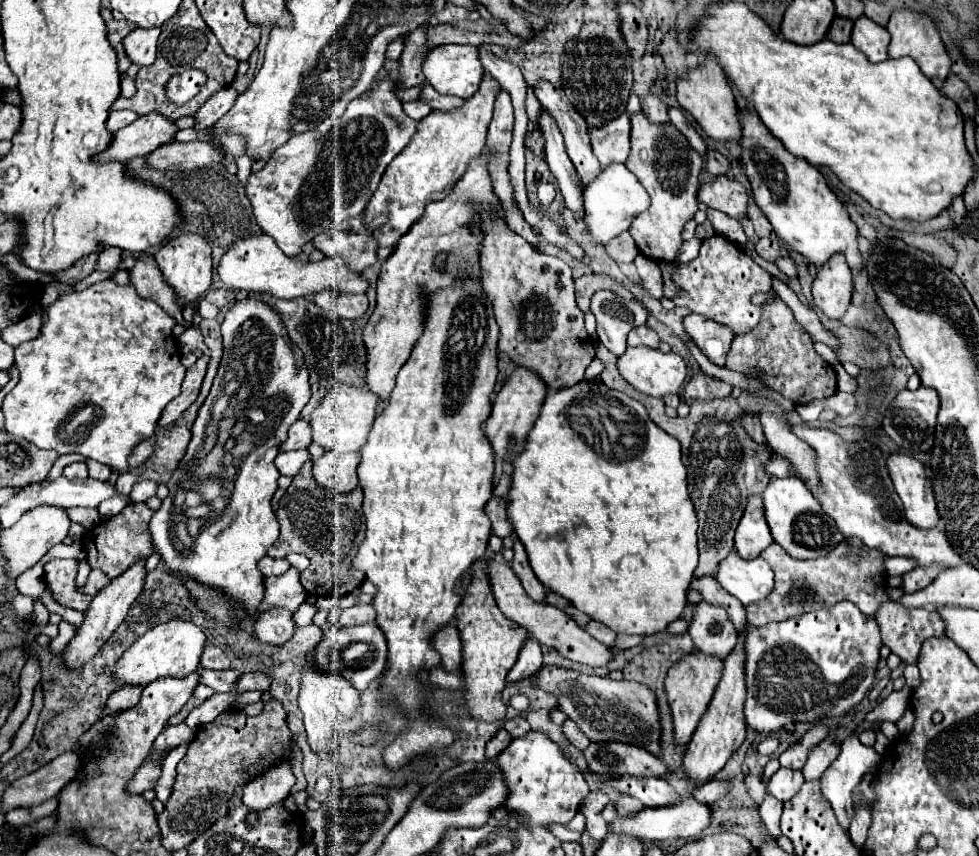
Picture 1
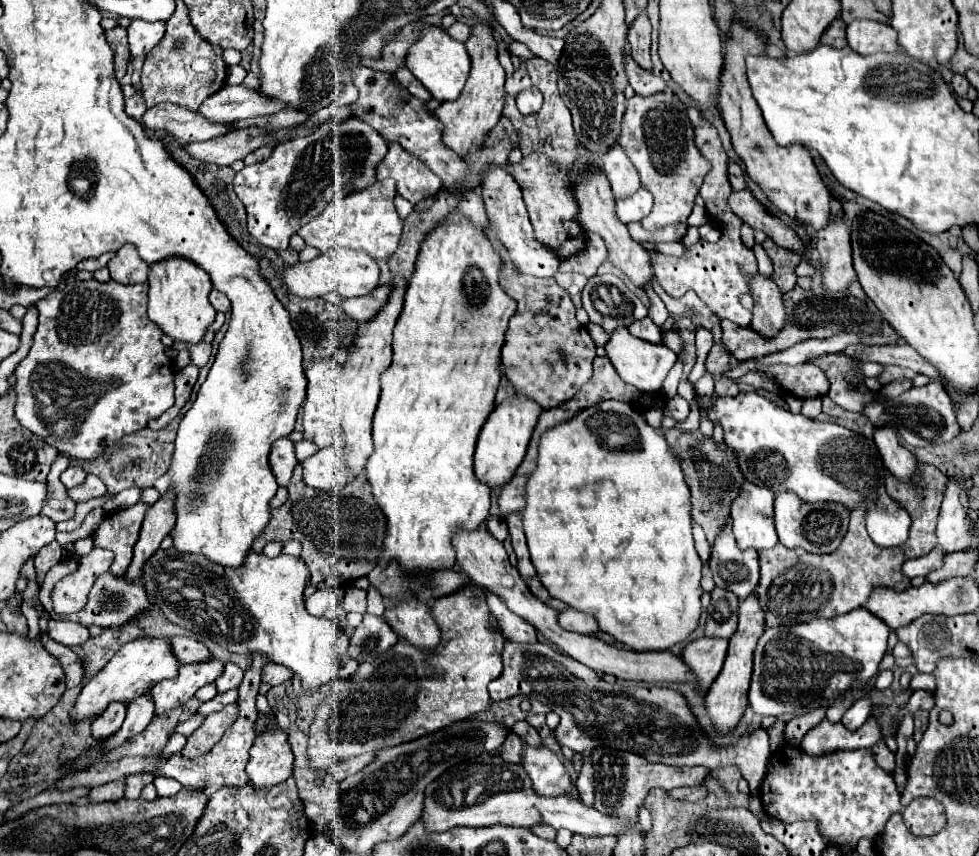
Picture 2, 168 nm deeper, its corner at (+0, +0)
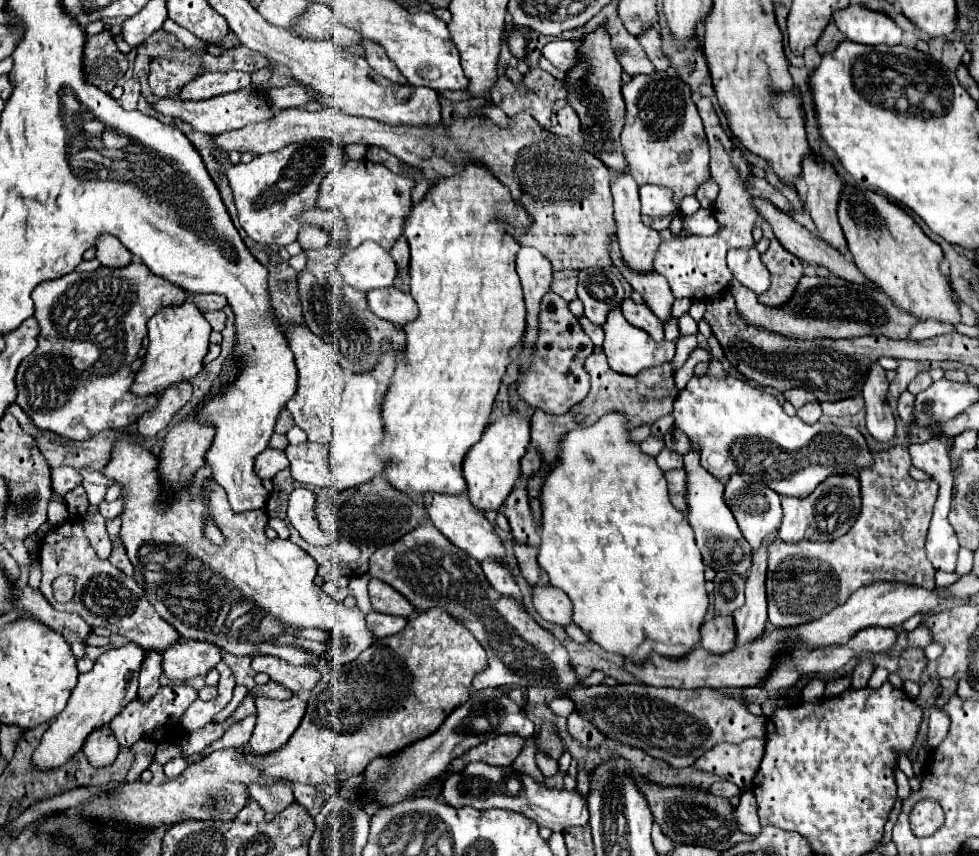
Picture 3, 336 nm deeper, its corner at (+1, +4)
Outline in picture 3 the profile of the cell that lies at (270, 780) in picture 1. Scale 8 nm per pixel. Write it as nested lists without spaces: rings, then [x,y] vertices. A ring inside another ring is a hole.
[[[292,696],[290,700],[256,698],[256,706],[258,720],[248,744],[254,756],[268,756],[274,750],[280,750],[300,726],[306,702],[298,696]]]

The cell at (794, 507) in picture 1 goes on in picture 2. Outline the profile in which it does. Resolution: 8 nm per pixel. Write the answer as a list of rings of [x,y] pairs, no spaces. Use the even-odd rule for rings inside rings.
[[[779,492],[775,498],[775,526],[779,534],[779,542],[787,548],[803,548],[813,554],[827,554],[833,552],[849,524],[849,510],[837,506],[837,502],[817,502],[817,504],[807,504],[801,502],[793,492]]]

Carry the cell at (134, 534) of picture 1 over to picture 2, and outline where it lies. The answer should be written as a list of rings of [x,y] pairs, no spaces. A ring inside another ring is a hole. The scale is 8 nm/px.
[[[137,502],[123,510],[115,510],[103,518],[101,526],[93,534],[95,546],[109,548],[115,552],[111,572],[117,576],[127,574],[127,568],[133,558],[133,546],[137,542],[141,522],[143,522],[147,510],[149,510],[149,506],[143,502]]]

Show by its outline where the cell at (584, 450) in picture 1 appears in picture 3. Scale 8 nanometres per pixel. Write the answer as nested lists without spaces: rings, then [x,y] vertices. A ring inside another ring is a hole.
[[[610,410],[596,424],[592,424],[588,428],[572,430],[560,440],[558,462],[544,476],[542,490],[540,490],[540,508],[542,508],[540,538],[542,538],[542,544],[540,544],[540,552],[538,552],[538,564],[542,570],[548,572],[550,584],[554,588],[564,590],[568,594],[568,598],[572,600],[572,604],[574,604],[574,618],[572,620],[580,628],[590,632],[592,640],[598,642],[604,650],[616,652],[616,654],[620,654],[624,658],[632,658],[636,662],[642,662],[642,658],[646,658],[652,652],[664,654],[668,658],[676,658],[676,654],[686,654],[700,640],[698,630],[700,630],[700,624],[702,624],[706,610],[708,610],[708,594],[704,590],[704,582],[706,582],[704,580],[704,562],[700,558],[700,550],[696,550],[694,534],[692,534],[688,520],[668,500],[668,484],[666,484],[664,472],[658,468],[654,456],[644,454],[640,450],[640,444],[632,442],[632,438],[630,438],[632,428],[628,428],[630,426],[628,422],[630,420],[624,412]]]

